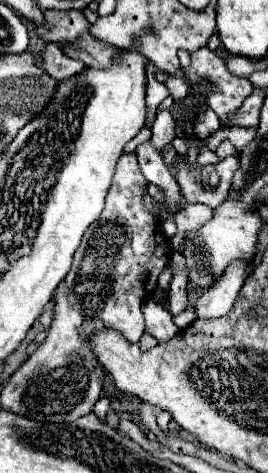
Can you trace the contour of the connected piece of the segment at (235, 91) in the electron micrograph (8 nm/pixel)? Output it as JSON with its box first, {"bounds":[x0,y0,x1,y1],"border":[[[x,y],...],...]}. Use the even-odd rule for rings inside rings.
{"bounds":[184,46,252,126],"border":[[[202,46],[202,48],[194,50],[194,52],[190,52],[190,66],[184,70],[184,78],[192,86],[196,86],[198,82],[212,84],[210,92],[206,94],[206,104],[218,114],[218,120],[220,120],[222,126],[230,126],[230,114],[238,112],[240,106],[242,106],[242,102],[246,100],[246,96],[250,96],[250,92],[252,92],[252,84],[246,78],[242,78],[242,76],[234,76],[228,70],[226,60],[218,58],[208,46]]]}

